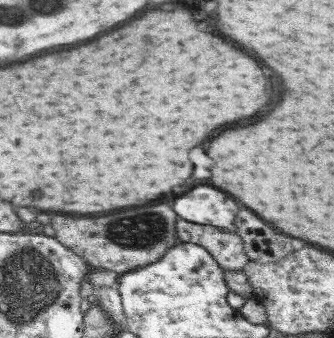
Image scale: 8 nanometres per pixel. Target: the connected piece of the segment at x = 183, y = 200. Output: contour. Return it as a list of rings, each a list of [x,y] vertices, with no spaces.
[[[194,186],[190,192],[174,202],[179,216],[198,224],[209,224],[219,230],[235,232],[234,212],[238,212],[234,200],[210,186]]]

